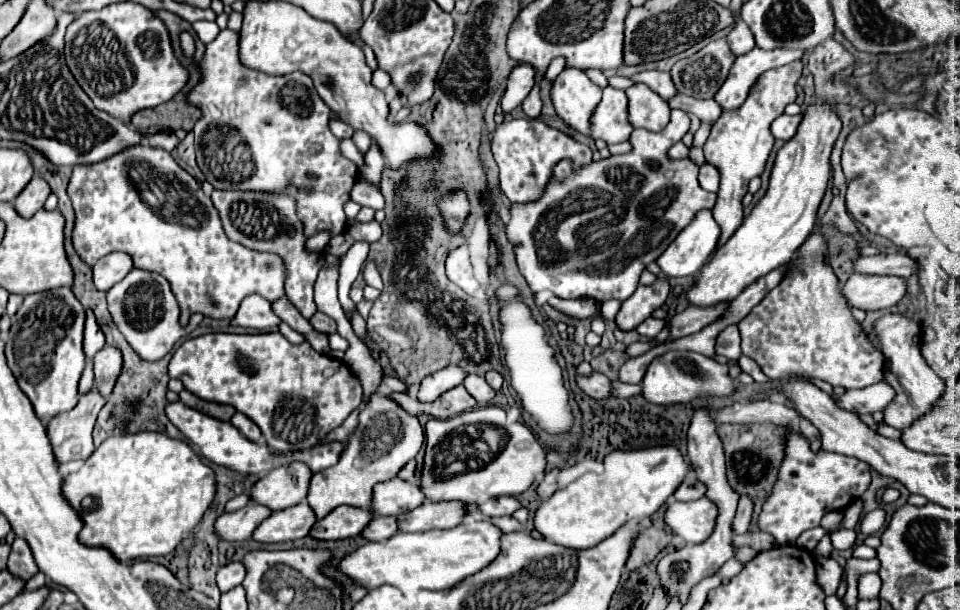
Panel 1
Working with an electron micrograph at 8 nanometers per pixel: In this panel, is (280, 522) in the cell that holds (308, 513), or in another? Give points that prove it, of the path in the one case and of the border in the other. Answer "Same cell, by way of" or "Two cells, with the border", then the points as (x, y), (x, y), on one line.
Same cell, by way of (295, 521)

